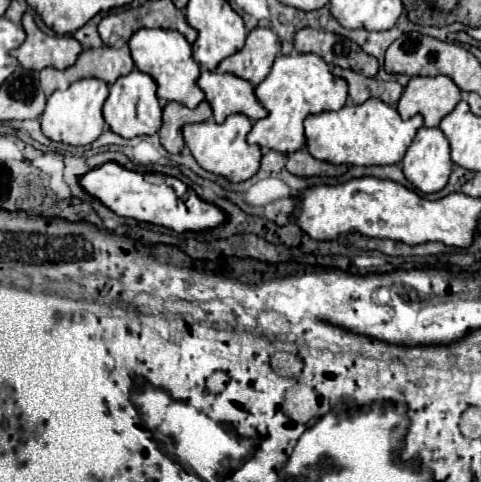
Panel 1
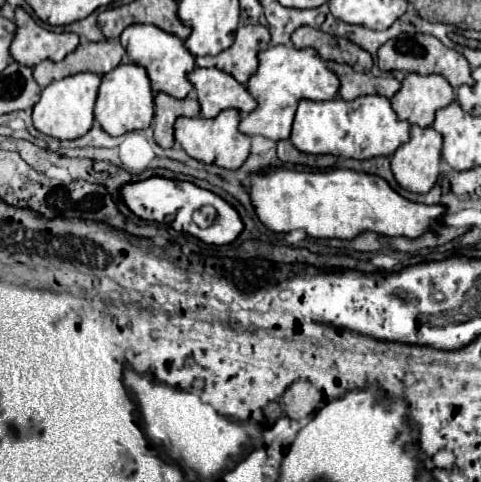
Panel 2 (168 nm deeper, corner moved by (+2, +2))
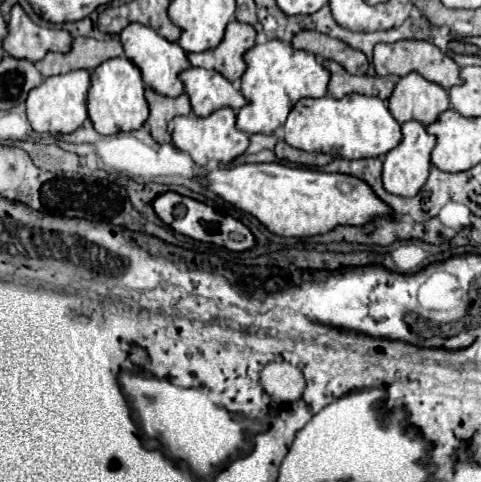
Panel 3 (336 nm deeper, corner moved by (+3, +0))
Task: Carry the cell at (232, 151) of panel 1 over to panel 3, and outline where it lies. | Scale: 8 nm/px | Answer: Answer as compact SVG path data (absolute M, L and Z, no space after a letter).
M230 107L218 109L218 111L210 113L208 117L196 117L196 115L174 117L172 123L174 123L172 143L180 151L186 151L194 159L194 163L200 167L208 165L210 161L230 163L248 149L248 133L236 129L236 115Z

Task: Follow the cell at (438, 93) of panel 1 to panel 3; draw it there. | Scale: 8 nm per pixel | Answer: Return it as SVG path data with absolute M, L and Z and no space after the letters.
M408 73L396 83L388 109L398 123L418 121L432 125L442 111L450 109L450 95L438 83L426 81L418 73Z

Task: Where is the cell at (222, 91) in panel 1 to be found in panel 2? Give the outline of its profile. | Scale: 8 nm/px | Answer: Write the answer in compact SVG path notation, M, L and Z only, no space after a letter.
M195 67L189 73L189 81L197 91L203 117L217 117L219 111L231 107L241 113L249 113L257 107L257 101L249 91L221 69Z

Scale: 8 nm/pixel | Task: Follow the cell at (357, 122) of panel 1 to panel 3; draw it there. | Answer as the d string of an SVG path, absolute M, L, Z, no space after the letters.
M350 93L342 99L320 97L320 99L300 99L284 125L284 141L300 151L320 151L342 159L364 159L380 157L392 151L400 139L400 123L392 117L386 103L380 97L366 97Z

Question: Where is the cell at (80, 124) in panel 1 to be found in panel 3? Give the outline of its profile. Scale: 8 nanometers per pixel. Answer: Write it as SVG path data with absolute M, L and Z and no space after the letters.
M70 71L64 75L48 77L40 87L32 89L26 99L28 109L28 121L36 133L52 133L52 135L66 135L74 133L88 121L88 99L90 89L90 71Z

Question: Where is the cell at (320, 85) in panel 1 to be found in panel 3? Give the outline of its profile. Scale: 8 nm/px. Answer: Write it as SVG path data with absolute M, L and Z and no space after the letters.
M278 39L266 41L264 45L254 45L246 55L246 65L248 69L242 75L242 95L248 99L248 105L238 111L236 117L236 127L244 133L262 133L262 135L272 135L278 127L286 123L286 117L290 109L296 105L300 97L324 97L328 95L328 83L330 83L330 73L326 71L324 65L318 63L314 53L308 51L298 51L292 45L284 45Z

